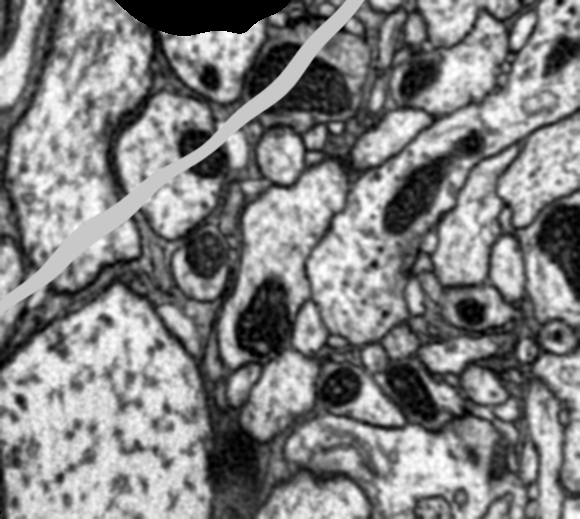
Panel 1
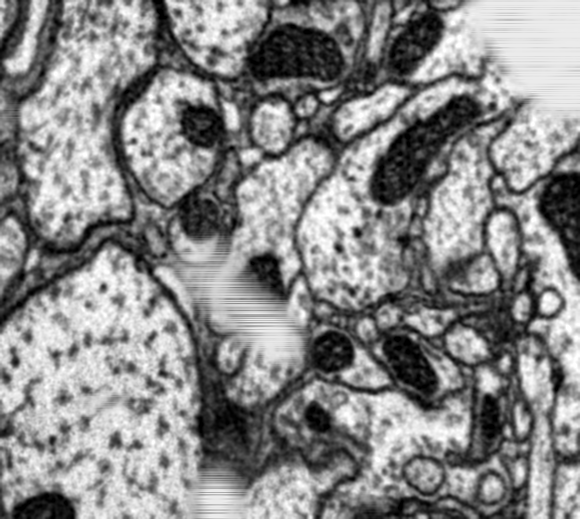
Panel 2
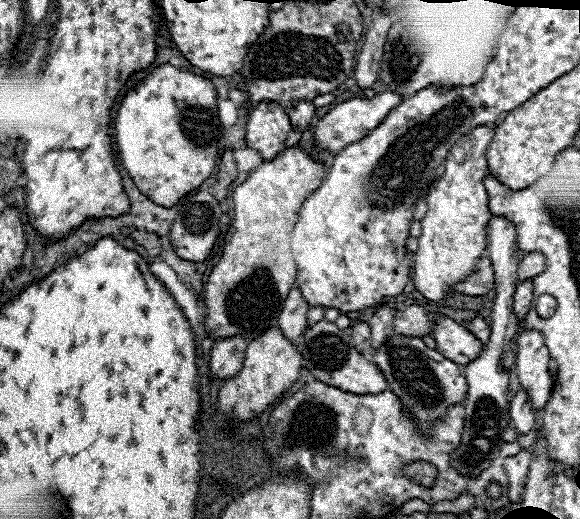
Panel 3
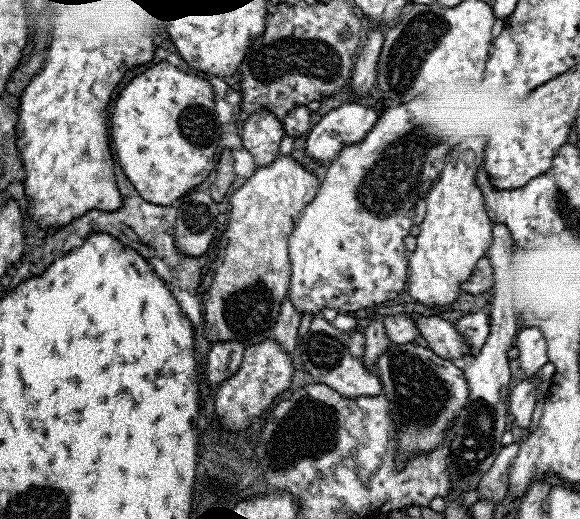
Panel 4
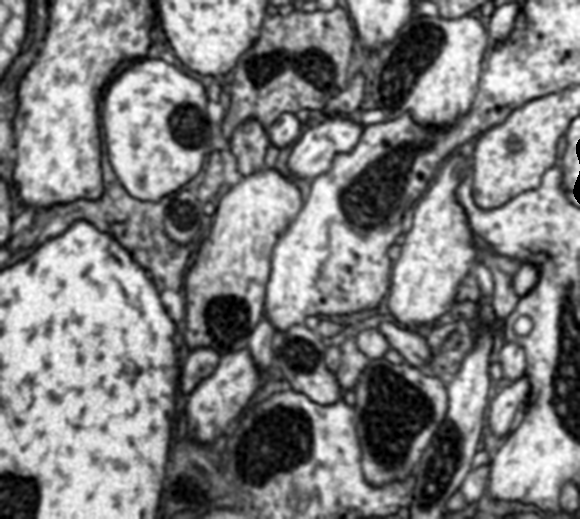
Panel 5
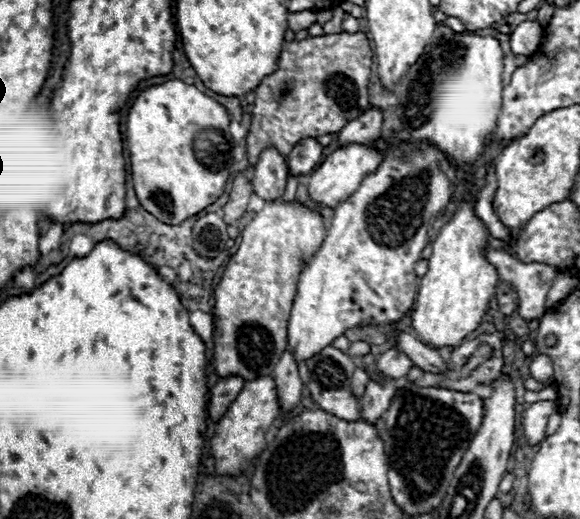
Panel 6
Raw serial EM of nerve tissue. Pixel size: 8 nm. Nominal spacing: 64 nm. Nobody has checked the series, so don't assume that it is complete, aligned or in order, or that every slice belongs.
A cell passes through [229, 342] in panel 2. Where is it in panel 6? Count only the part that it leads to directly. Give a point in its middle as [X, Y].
[225, 392]

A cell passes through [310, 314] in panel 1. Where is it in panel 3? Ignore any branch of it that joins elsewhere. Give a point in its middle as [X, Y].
[292, 321]

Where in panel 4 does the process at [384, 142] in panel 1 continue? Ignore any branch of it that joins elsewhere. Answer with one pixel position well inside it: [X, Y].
[351, 123]

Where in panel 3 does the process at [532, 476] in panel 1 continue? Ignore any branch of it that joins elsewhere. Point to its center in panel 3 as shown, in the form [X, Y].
[522, 413]

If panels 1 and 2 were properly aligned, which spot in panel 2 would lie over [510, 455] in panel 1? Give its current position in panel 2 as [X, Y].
[503, 416]

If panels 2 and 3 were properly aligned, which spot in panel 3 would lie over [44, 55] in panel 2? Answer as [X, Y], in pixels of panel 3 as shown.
[44, 55]

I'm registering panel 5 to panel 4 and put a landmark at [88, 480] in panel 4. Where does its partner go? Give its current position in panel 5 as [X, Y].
[62, 472]

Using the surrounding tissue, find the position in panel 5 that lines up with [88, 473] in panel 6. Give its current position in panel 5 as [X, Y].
[54, 448]

